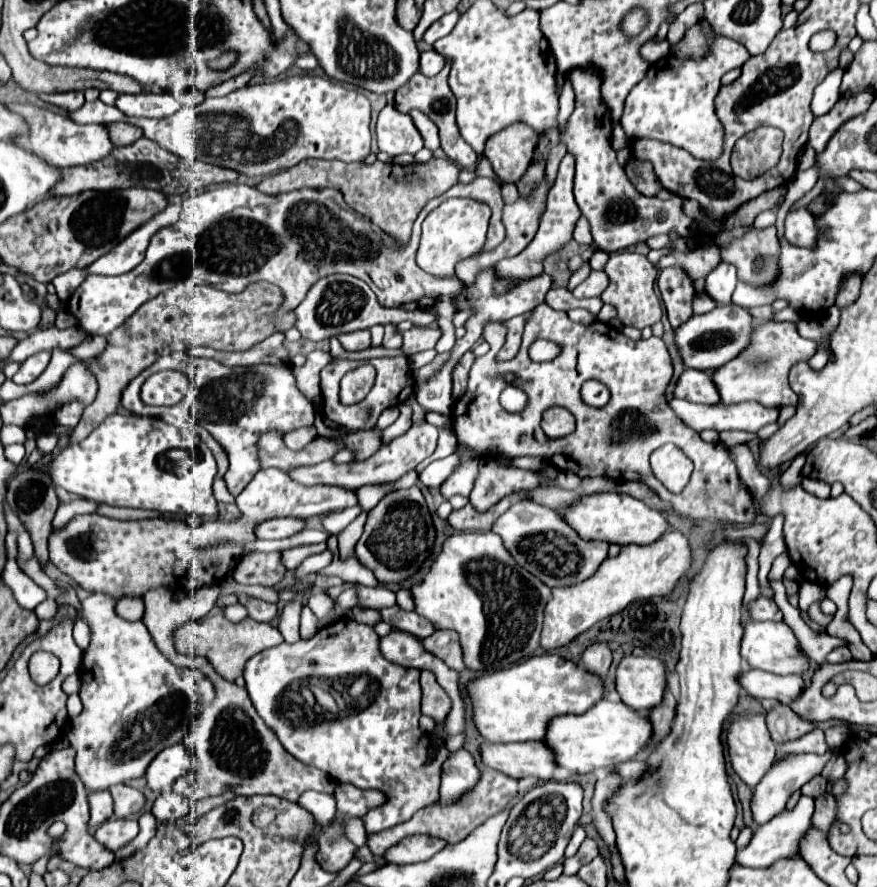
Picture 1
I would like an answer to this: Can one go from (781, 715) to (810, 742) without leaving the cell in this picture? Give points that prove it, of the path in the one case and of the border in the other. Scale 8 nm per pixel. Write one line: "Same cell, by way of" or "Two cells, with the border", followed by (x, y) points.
Two cells, with the border (777, 745), (789, 742), (793, 739), (797, 739), (797, 737), (802, 737), (803, 735), (805, 735), (805, 733), (811, 732), (817, 726)

